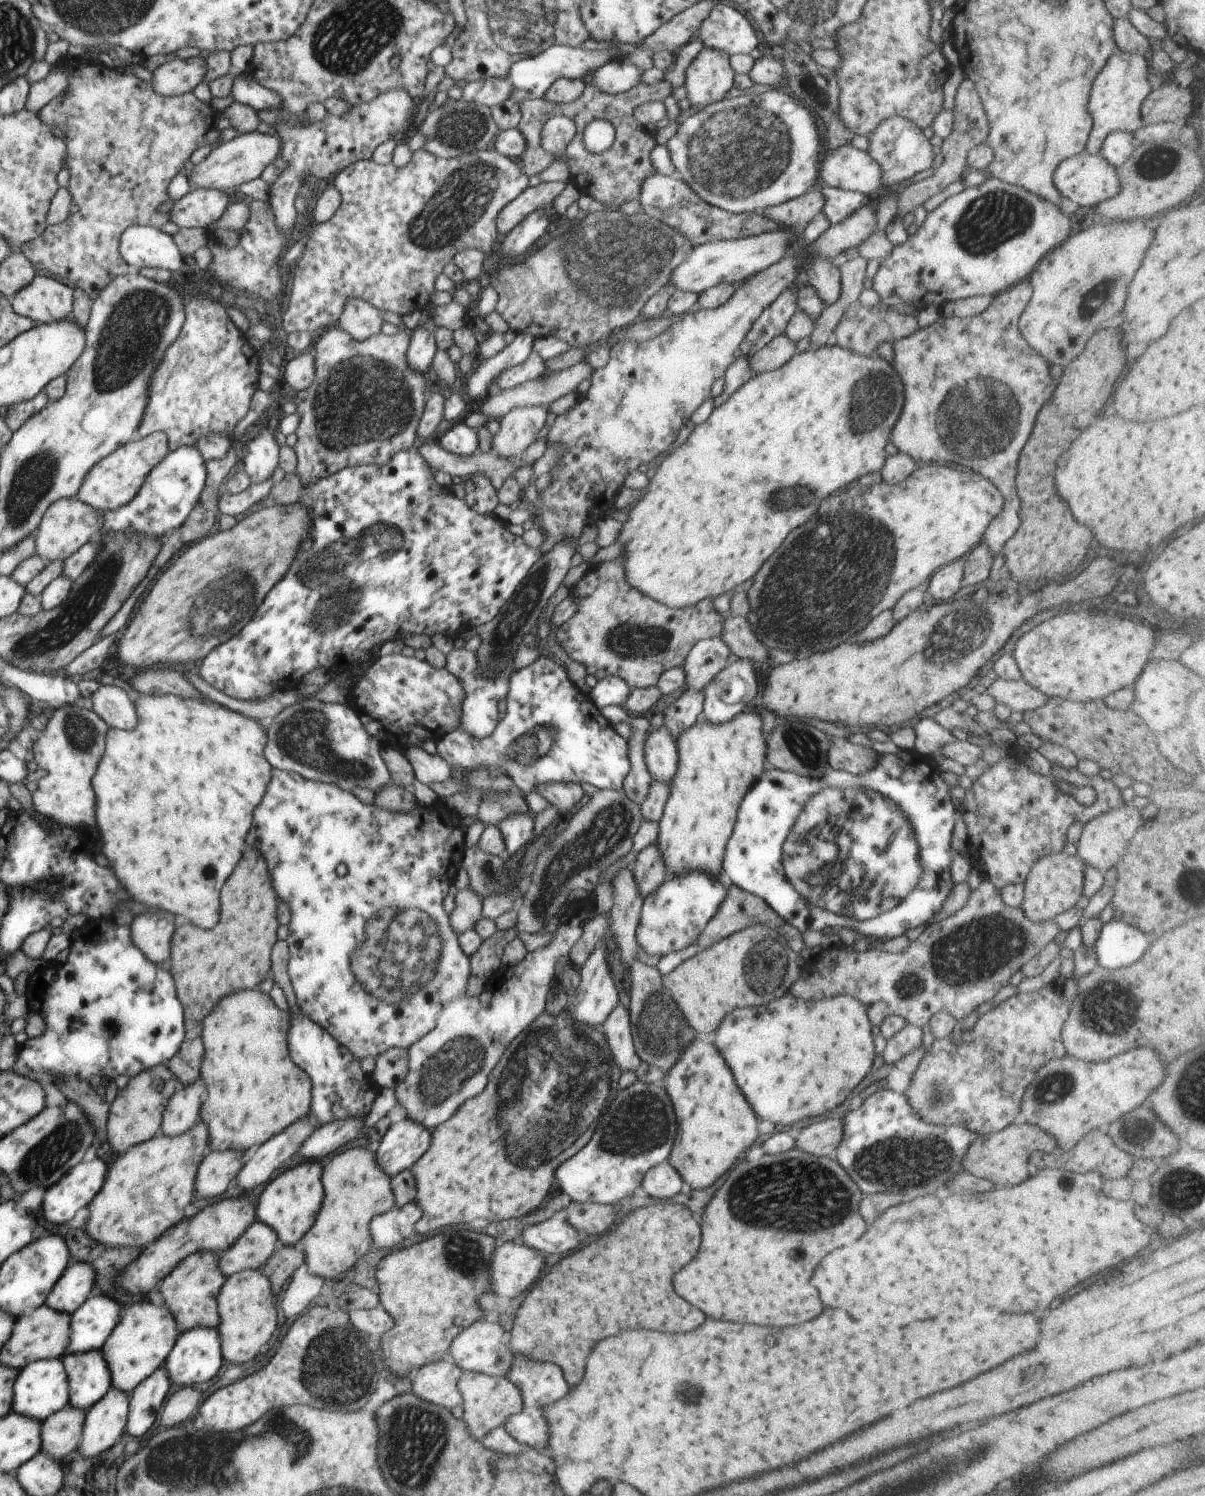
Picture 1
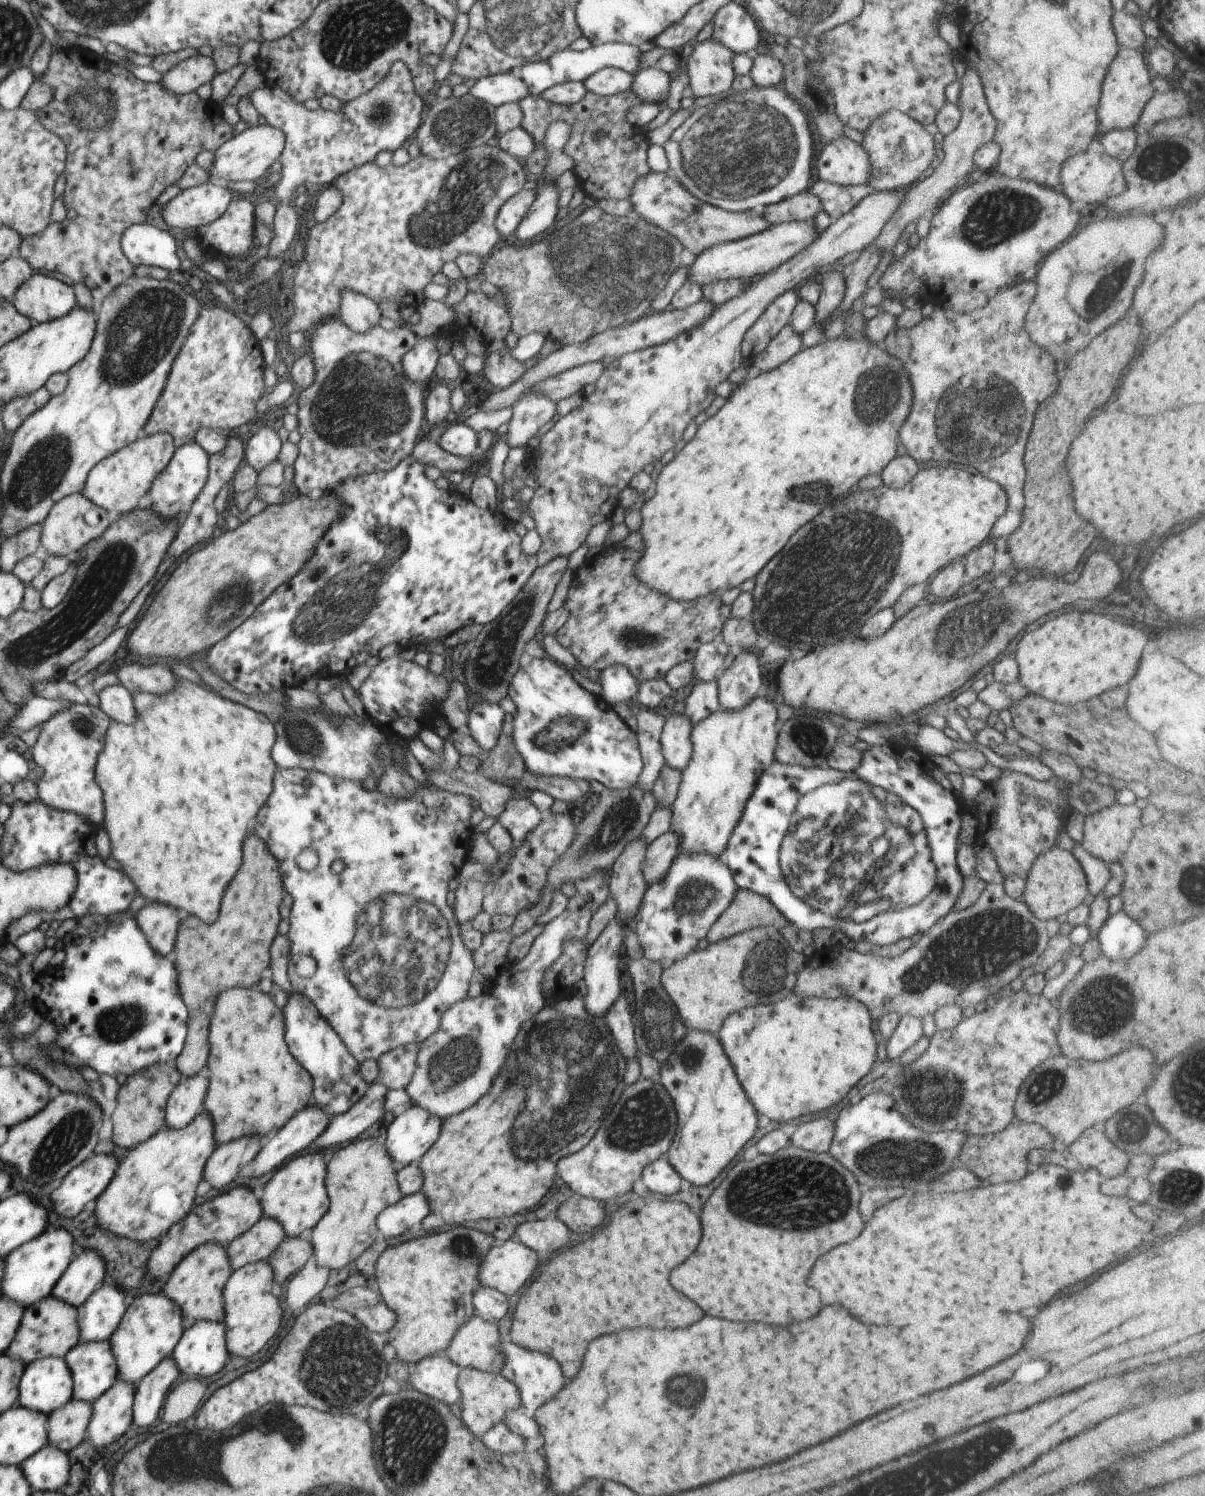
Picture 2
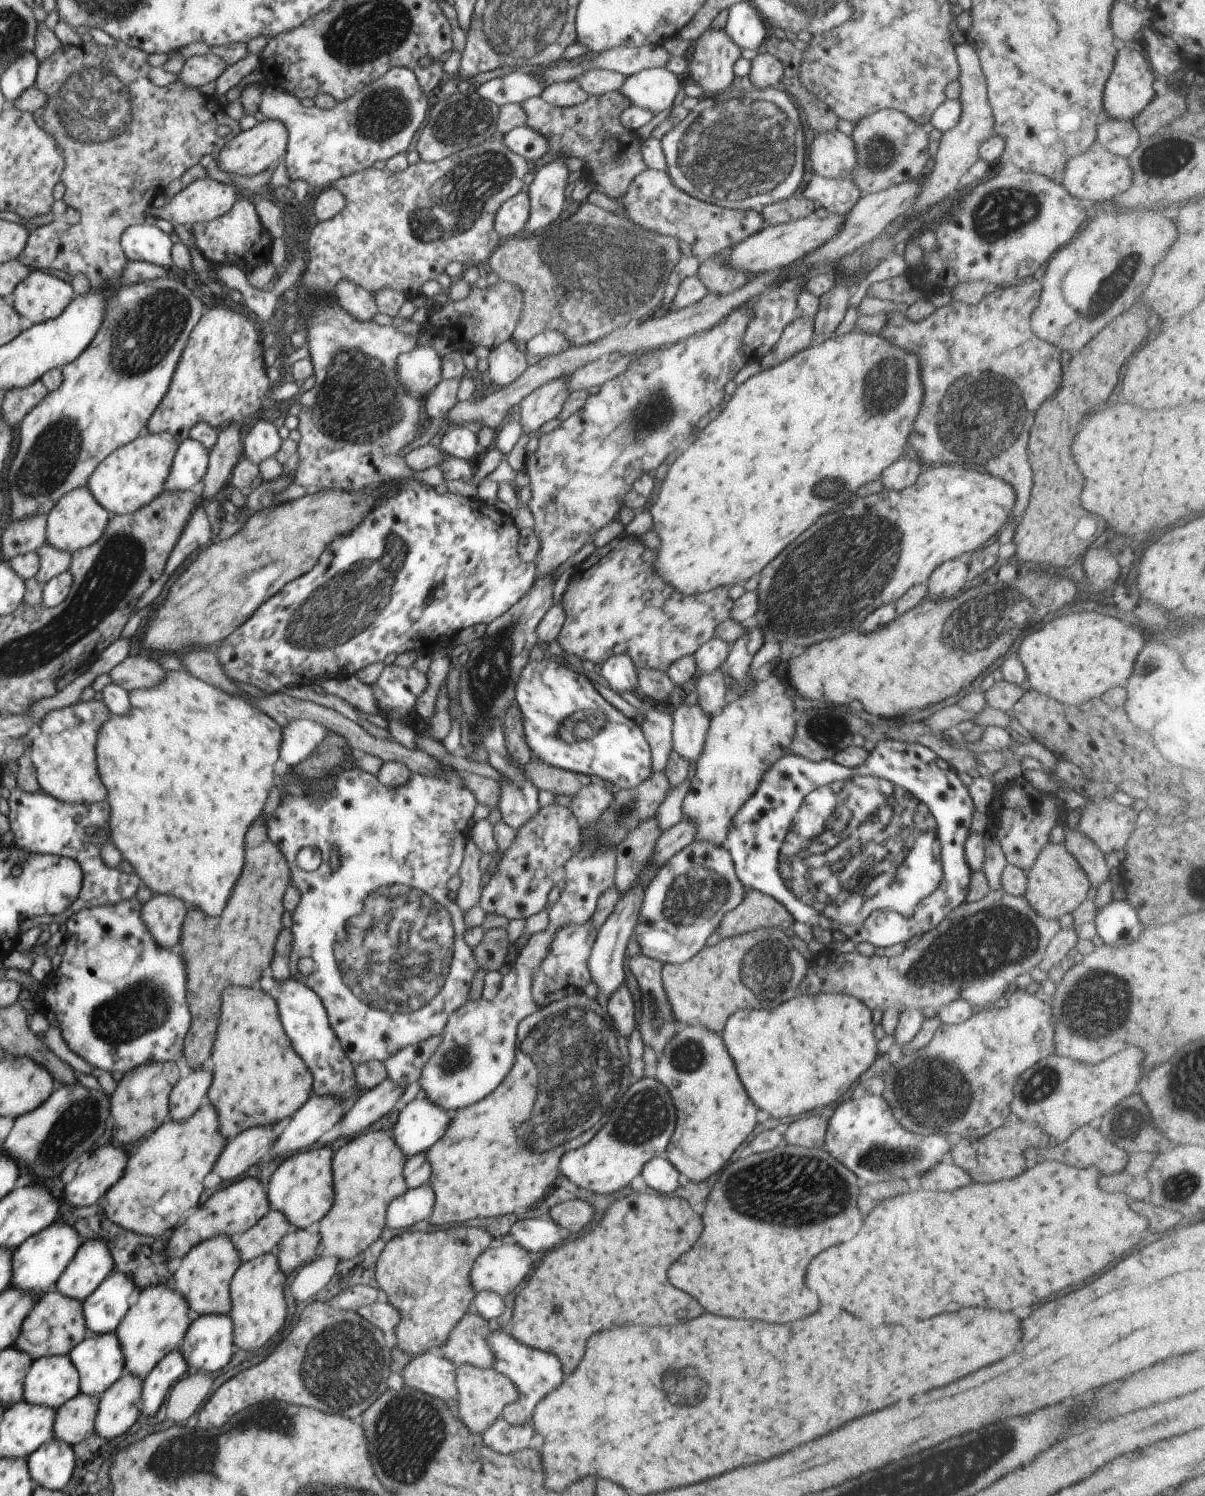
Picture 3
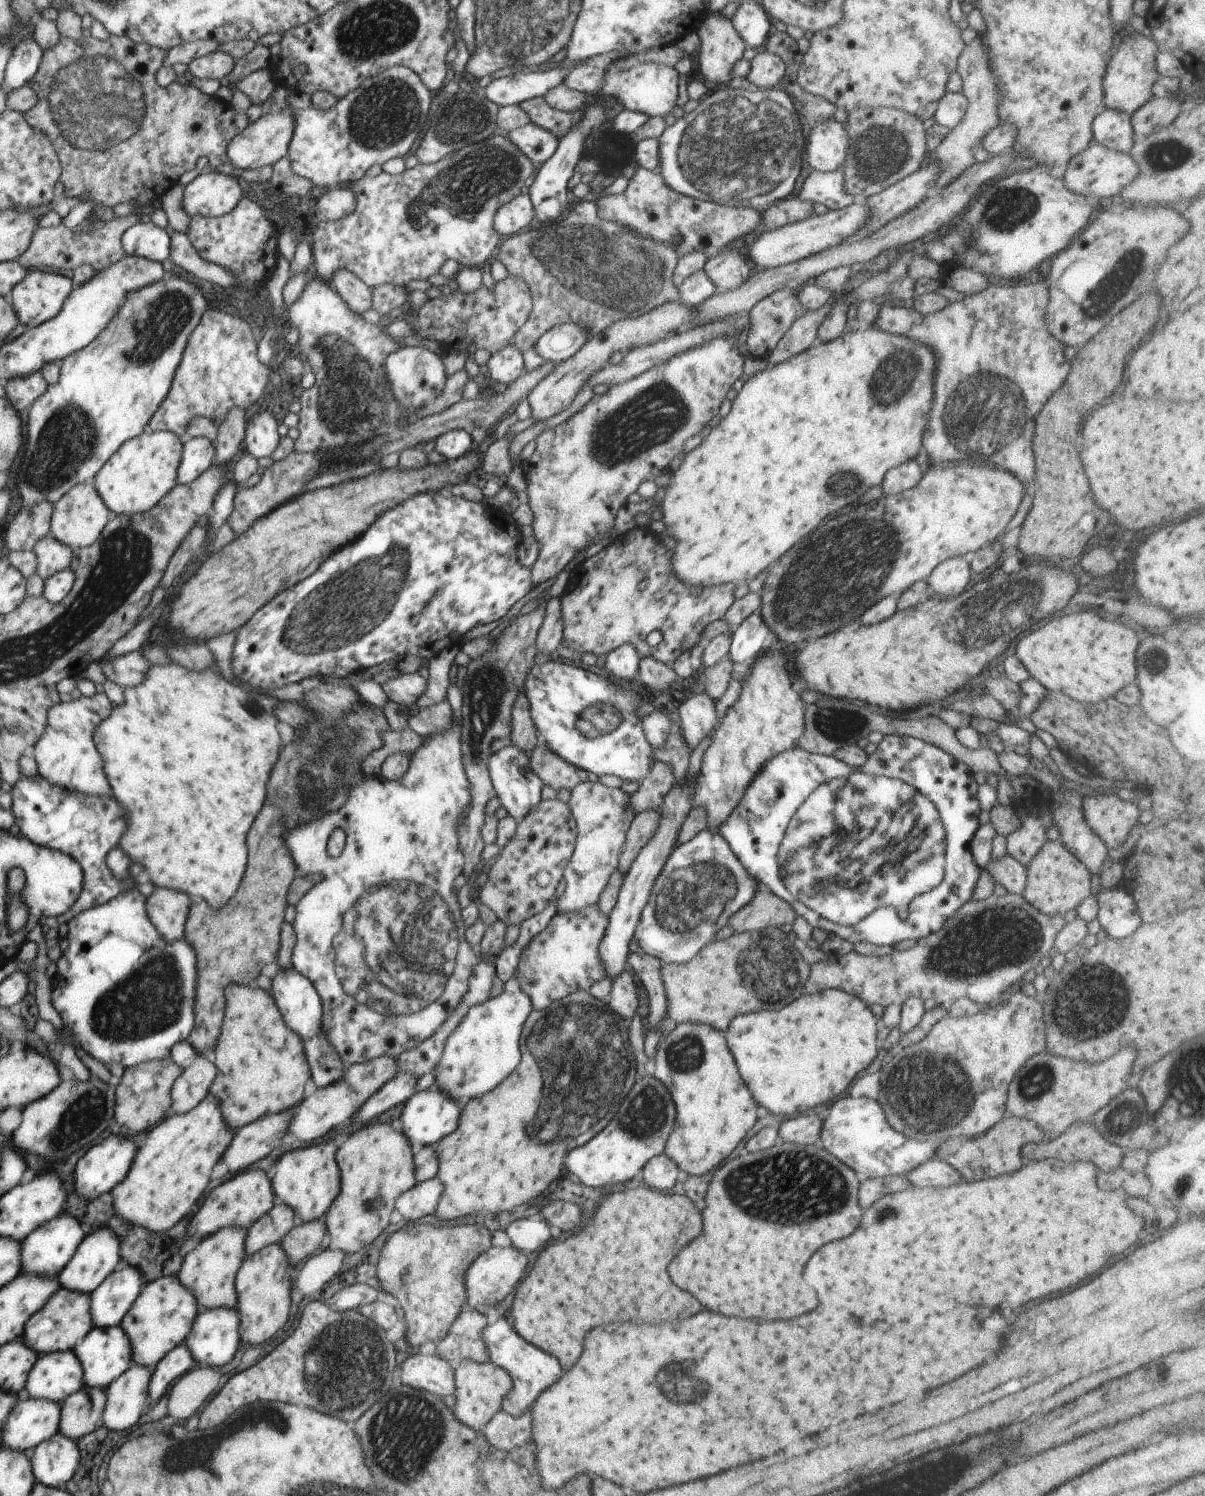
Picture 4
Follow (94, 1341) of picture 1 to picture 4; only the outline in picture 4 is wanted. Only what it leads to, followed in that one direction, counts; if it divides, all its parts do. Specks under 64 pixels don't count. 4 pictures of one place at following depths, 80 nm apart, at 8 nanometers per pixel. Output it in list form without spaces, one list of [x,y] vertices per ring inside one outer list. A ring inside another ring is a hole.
[[[121,1264],[114,1269],[104,1282],[90,1293],[94,1327],[120,1325],[147,1283],[135,1266]]]

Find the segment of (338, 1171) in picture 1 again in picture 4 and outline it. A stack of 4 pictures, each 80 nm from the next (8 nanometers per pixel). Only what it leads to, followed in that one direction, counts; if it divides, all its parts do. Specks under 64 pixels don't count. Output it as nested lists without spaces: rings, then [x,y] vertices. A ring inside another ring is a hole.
[[[390,1121],[364,1125],[336,1148],[335,1161],[341,1172],[341,1187],[324,1216],[330,1249],[340,1249],[344,1254],[358,1252],[383,1232],[395,1210],[396,1199],[418,1183],[414,1151],[409,1138],[395,1130]]]

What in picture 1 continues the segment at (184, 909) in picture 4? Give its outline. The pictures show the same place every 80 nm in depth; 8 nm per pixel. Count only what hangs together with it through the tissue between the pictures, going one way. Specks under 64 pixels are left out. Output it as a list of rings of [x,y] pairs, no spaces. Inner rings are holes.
[[[148,909],[148,912],[137,916],[129,926],[132,944],[152,964],[169,965],[175,926],[175,916],[170,912]]]

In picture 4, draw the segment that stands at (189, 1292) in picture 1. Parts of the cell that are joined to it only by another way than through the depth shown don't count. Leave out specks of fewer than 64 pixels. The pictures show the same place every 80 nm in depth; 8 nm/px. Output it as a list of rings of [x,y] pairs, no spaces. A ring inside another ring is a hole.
[[[226,1227],[204,1237],[201,1242],[188,1252],[176,1274],[181,1285],[189,1288],[195,1294],[200,1311],[216,1307],[236,1308],[237,1292],[235,1278],[248,1256],[245,1251],[245,1240],[249,1229],[242,1227]]]

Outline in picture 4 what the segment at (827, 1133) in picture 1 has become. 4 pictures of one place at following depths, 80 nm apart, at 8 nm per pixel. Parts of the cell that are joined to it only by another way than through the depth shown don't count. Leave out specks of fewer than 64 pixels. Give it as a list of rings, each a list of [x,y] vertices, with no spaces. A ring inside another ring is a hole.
[[[801,1114],[790,1120],[784,1119],[781,1124],[782,1126],[777,1127],[782,1140],[792,1144],[819,1144],[823,1116]]]

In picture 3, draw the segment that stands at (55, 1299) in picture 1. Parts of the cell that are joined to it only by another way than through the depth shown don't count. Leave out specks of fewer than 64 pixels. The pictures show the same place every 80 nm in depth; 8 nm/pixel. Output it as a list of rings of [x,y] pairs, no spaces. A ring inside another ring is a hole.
[[[99,1238],[85,1240],[57,1280],[55,1290],[84,1302],[113,1272],[113,1268],[108,1243]]]

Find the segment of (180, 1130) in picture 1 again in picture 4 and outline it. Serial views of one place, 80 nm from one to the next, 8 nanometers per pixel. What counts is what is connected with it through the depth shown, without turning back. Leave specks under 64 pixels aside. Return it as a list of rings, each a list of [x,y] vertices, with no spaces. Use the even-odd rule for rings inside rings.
[[[202,1055],[192,1060],[175,1080],[172,1090],[172,1113],[192,1110],[206,1095],[216,1078],[216,1065]]]

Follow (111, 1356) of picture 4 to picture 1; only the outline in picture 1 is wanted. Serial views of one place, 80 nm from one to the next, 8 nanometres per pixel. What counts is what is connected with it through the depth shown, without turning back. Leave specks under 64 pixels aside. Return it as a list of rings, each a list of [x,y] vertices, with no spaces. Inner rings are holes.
[[[102,1350],[68,1354],[61,1359],[68,1377],[69,1404],[86,1412],[112,1387],[110,1370]]]

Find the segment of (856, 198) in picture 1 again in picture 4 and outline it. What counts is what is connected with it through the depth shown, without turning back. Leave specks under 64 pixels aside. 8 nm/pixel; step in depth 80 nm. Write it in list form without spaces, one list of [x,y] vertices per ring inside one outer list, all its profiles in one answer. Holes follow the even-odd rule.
[[[814,170],[804,180],[798,198],[811,203],[824,204],[829,210],[838,210],[851,205],[855,198],[845,191],[842,170],[820,172]]]

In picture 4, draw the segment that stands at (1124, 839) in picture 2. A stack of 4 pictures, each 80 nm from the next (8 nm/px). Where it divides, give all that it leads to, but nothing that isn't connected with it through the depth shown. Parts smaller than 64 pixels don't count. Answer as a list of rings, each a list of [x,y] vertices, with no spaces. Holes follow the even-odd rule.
[[[1098,793],[1084,798],[1083,813],[1096,836],[1108,848],[1115,849],[1126,843],[1132,827],[1139,822],[1140,810],[1132,801]]]

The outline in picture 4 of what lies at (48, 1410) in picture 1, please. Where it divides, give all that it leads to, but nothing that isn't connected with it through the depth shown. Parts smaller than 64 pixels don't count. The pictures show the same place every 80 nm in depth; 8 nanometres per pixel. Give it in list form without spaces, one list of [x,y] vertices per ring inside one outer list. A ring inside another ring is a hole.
[[[73,1350],[39,1355],[25,1388],[35,1399],[62,1403],[84,1386],[83,1368]]]

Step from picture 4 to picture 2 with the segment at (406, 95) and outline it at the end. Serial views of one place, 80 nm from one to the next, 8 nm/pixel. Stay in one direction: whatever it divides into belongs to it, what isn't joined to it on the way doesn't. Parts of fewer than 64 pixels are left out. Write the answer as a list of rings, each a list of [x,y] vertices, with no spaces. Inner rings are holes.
[[[402,61],[395,62],[385,79],[374,88],[361,94],[358,98],[343,103],[340,110],[336,112],[324,110],[309,110],[302,103],[297,103],[282,87],[268,84],[263,89],[255,90],[248,94],[249,99],[254,103],[260,116],[266,118],[266,122],[273,127],[280,128],[285,134],[285,147],[280,155],[282,162],[282,179],[275,185],[275,196],[272,202],[277,209],[274,219],[273,239],[269,244],[269,256],[281,258],[284,252],[290,248],[290,244],[296,238],[298,232],[298,215],[296,209],[291,208],[289,198],[297,194],[304,184],[332,184],[340,175],[349,173],[352,169],[360,168],[363,164],[372,163],[376,154],[382,150],[394,152],[400,147],[405,147],[406,142],[414,132],[417,132],[422,122],[422,108],[424,101],[416,92],[413,76],[410,69]]]

